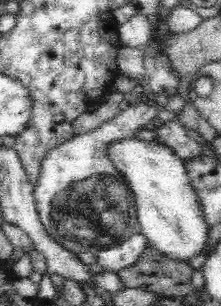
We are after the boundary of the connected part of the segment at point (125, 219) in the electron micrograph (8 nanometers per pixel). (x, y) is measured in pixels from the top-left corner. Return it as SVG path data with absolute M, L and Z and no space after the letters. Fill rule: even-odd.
M150 92L148 96L139 100L138 105L131 103L122 111L118 111L112 119L102 123L98 129L82 133L82 135L74 134L62 145L48 150L40 167L39 179L34 187L34 197L40 221L54 240L77 254L96 254L98 251L114 247L135 233L141 233L134 194L124 174L116 169L108 149L114 143L136 139L138 133L148 129L148 125L158 117L160 108L161 98L155 92Z

